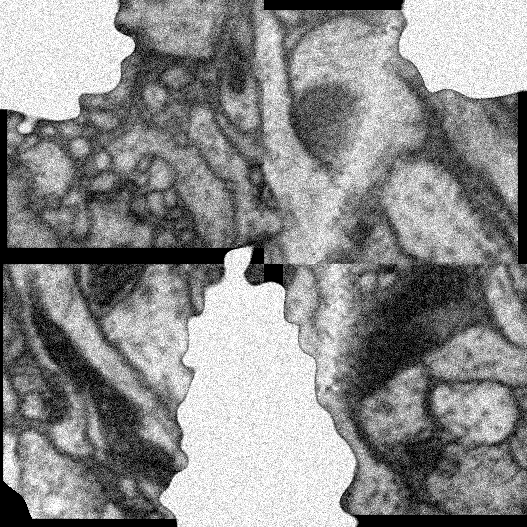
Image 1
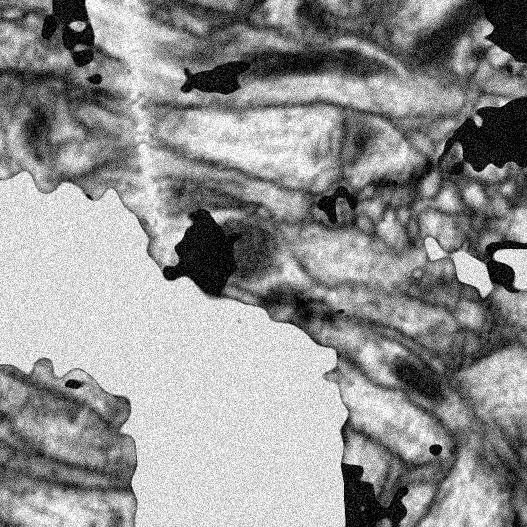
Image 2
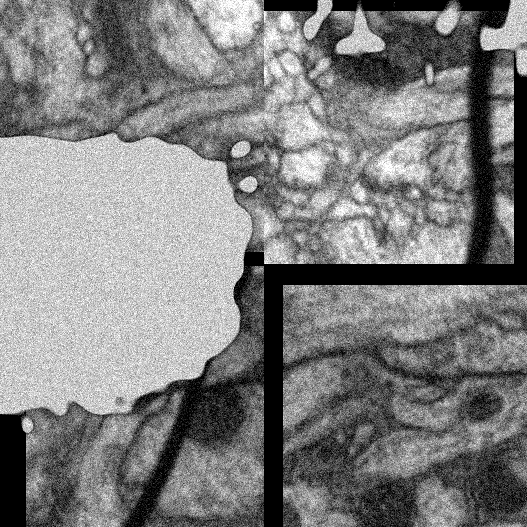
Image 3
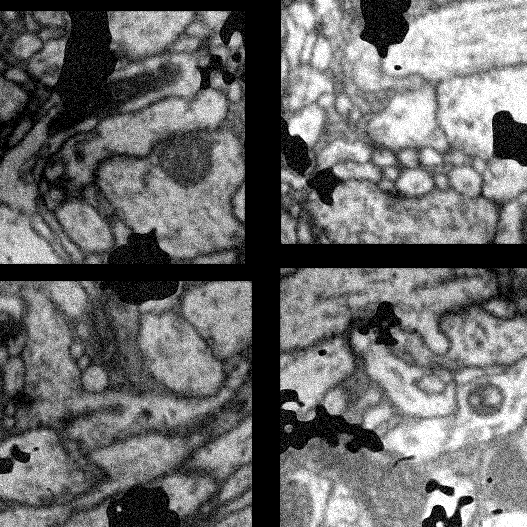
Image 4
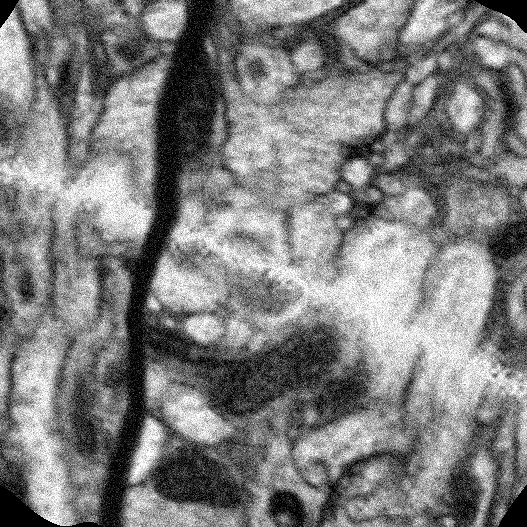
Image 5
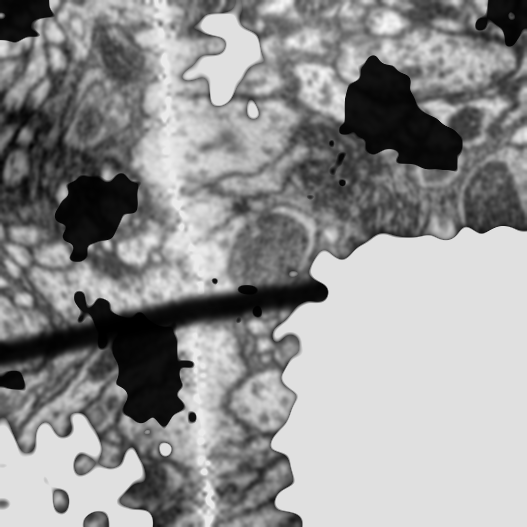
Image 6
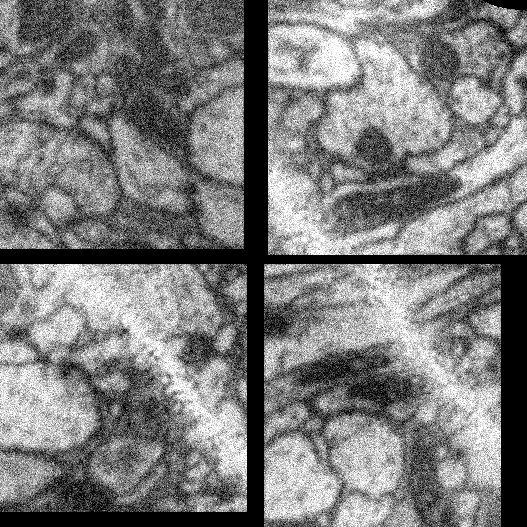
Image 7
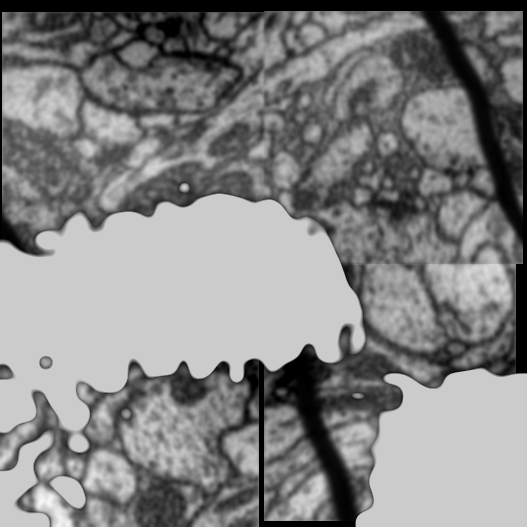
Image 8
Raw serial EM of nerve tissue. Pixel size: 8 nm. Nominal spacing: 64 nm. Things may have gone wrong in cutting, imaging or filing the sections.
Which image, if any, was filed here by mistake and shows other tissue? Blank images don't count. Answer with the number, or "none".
none

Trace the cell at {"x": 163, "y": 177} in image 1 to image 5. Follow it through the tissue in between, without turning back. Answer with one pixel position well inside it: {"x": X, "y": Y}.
{"x": 358, "y": 174}

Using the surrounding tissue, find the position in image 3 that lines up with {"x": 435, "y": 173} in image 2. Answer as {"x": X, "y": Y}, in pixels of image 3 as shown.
{"x": 356, "y": 183}

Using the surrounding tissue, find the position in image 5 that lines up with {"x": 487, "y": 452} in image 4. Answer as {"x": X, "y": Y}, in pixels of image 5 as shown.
{"x": 232, "y": 476}

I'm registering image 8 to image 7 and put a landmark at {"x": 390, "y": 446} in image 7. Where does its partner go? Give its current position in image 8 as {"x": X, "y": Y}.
{"x": 380, "y": 314}

